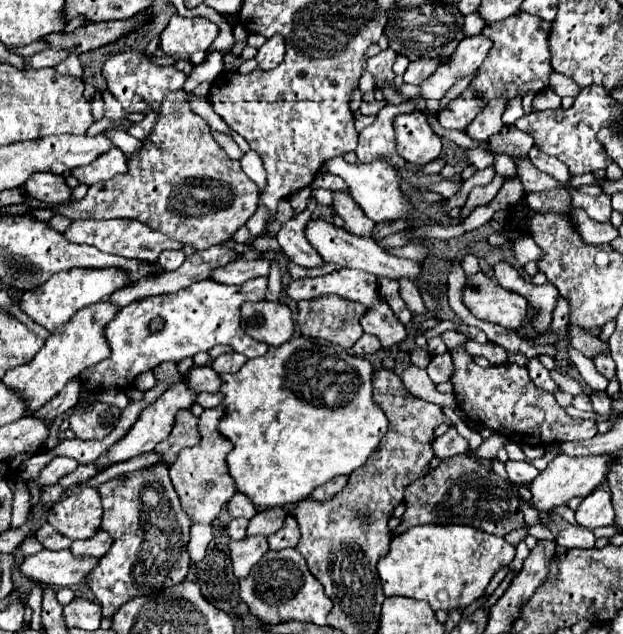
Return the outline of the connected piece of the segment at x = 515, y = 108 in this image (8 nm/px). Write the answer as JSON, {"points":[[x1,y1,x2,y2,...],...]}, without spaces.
{"points":[[516,95,514,99,510,99,508,101,508,107,506,107,506,111,504,111,504,123,506,125,512,125,514,121,518,121,520,117,524,115,524,109,522,109,522,97,520,95]]}

